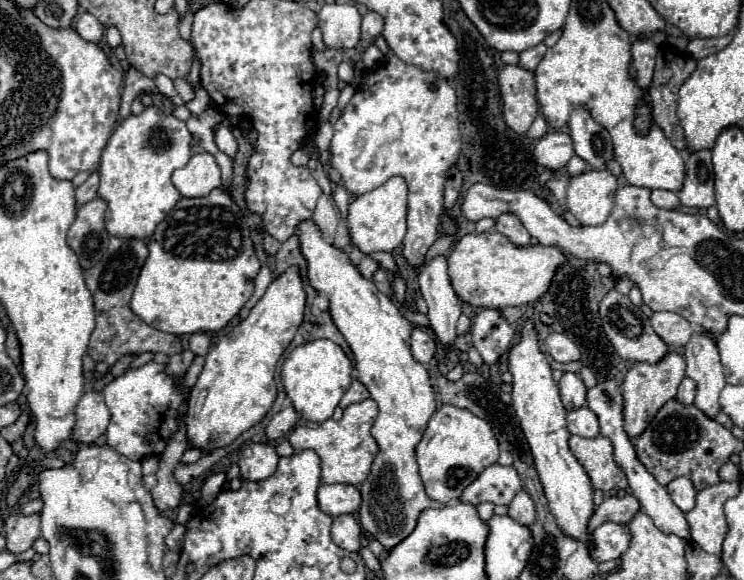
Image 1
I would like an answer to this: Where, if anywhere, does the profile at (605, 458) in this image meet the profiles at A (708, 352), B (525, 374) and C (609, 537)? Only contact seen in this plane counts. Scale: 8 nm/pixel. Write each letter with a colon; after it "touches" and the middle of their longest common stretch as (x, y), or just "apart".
A: apart
B: touches (579, 463)
C: apart

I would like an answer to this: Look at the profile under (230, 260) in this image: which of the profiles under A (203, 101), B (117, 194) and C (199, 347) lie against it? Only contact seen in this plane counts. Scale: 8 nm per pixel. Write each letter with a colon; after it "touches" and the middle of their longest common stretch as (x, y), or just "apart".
A: touches (202, 112)
B: touches (163, 219)
C: touches (200, 332)

